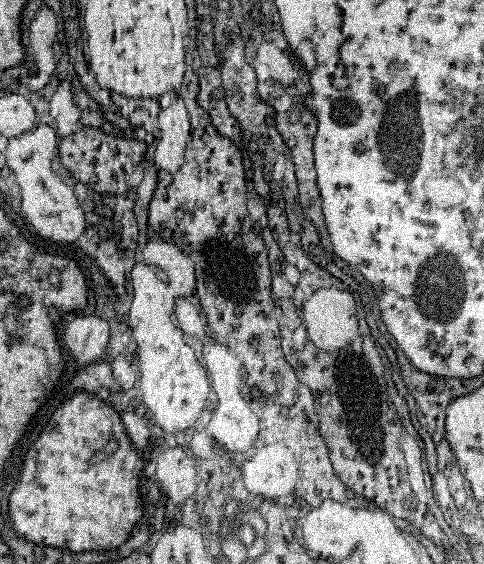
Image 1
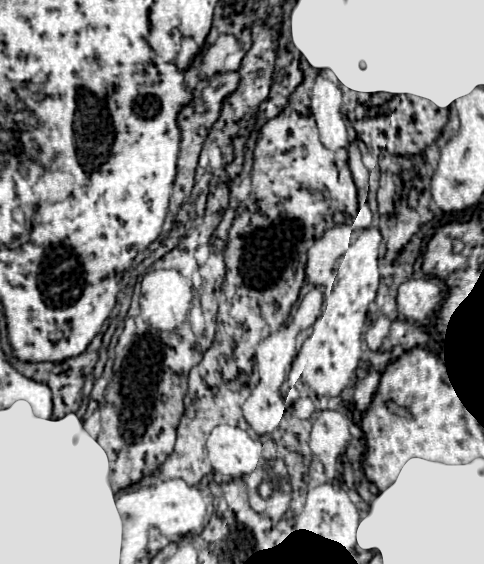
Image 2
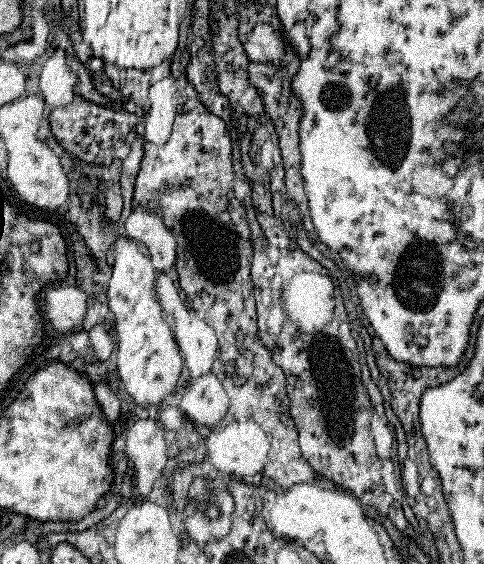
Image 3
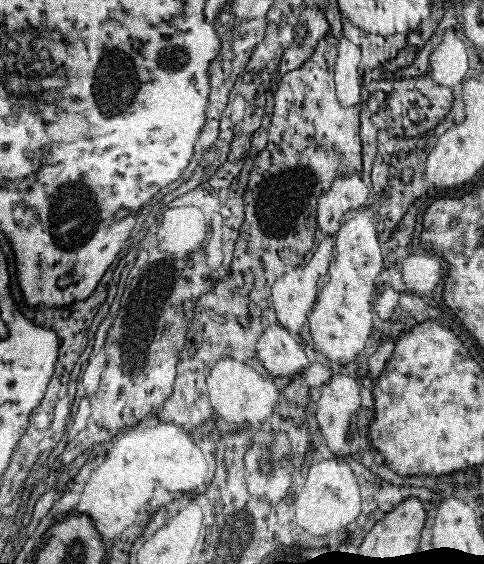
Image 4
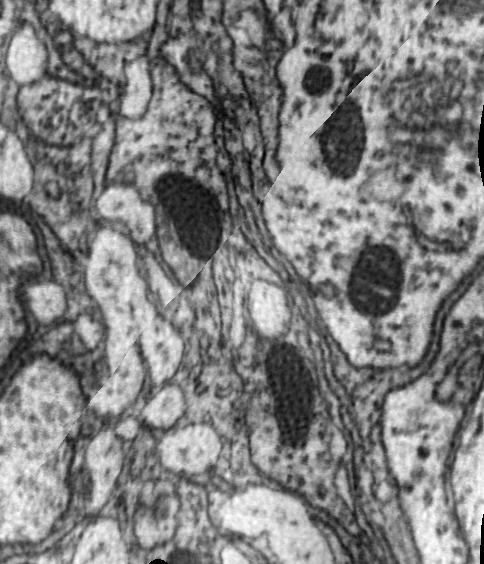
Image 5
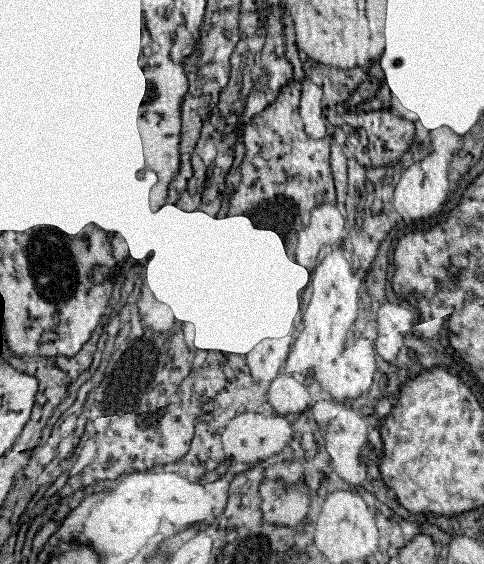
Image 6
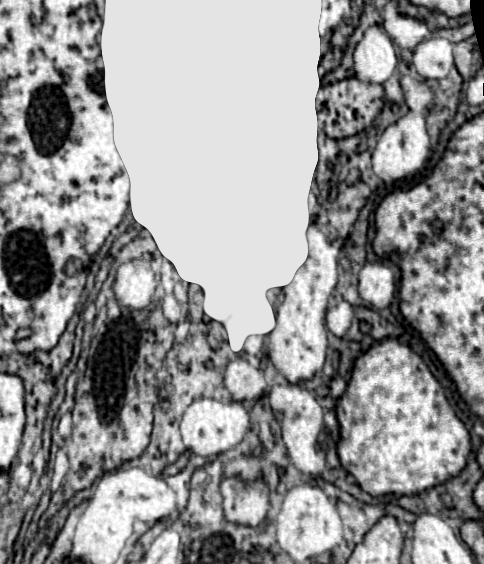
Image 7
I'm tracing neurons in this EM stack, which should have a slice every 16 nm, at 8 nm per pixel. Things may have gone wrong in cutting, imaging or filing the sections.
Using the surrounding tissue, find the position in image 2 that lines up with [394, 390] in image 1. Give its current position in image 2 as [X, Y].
[105, 373]

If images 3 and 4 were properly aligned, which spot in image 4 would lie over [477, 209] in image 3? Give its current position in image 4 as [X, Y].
[19, 151]

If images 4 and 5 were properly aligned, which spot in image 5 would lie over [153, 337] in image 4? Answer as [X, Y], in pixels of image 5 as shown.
[276, 417]

